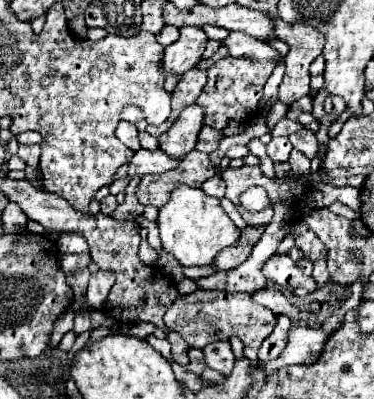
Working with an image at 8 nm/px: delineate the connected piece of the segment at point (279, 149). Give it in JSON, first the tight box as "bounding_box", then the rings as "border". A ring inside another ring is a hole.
{"bounding_box":[267,136,293,162],"border":[[[281,136],[281,138],[273,138],[269,144],[267,144],[267,154],[273,162],[287,162],[289,160],[289,154],[291,154],[293,146],[289,142],[287,136]]]}

